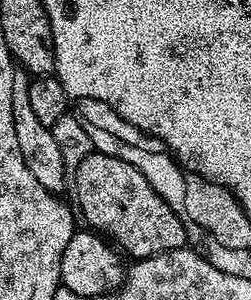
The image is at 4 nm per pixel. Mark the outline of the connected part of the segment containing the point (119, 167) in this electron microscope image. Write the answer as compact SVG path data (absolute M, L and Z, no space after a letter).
M92 150L85 162L73 170L73 184L74 180L81 216L83 211L84 218L92 224L88 225L96 233L114 242L124 253L127 251L131 258L172 252L188 243L181 218L177 218L169 202L165 202L165 198L161 198L157 190L149 186L145 174L141 174L137 166L129 166L129 162L121 158Z

